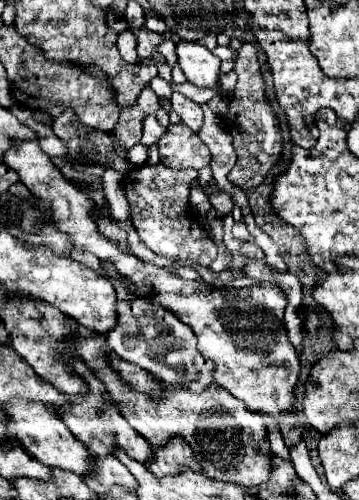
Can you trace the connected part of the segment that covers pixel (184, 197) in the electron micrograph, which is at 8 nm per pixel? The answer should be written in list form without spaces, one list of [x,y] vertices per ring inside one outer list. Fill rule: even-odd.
[[[159,163],[157,166],[142,165],[141,168],[133,168],[124,175],[125,196],[131,204],[131,216],[133,224],[139,232],[139,238],[145,242],[149,250],[153,250],[159,256],[171,258],[171,260],[193,260],[195,264],[210,266],[217,256],[217,244],[209,238],[207,228],[195,220],[191,208],[189,208],[189,184],[197,176],[197,170],[171,170]]]

